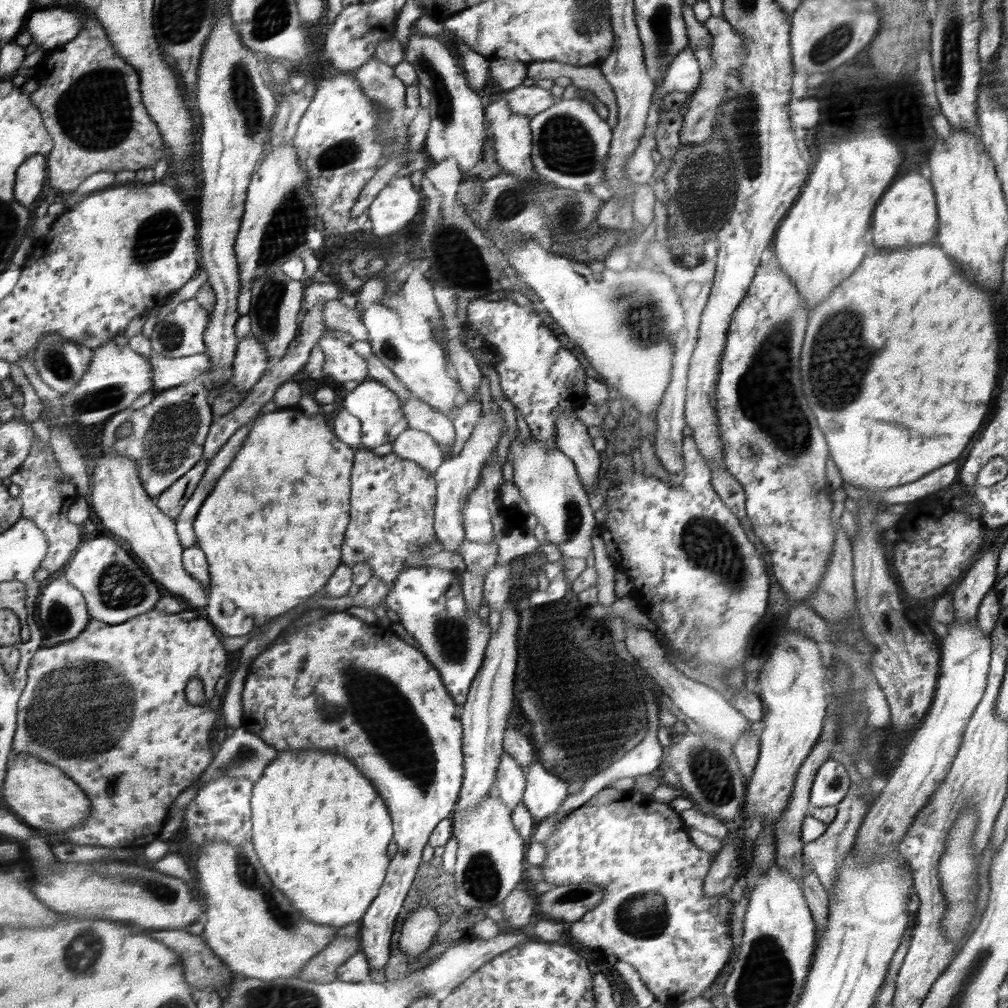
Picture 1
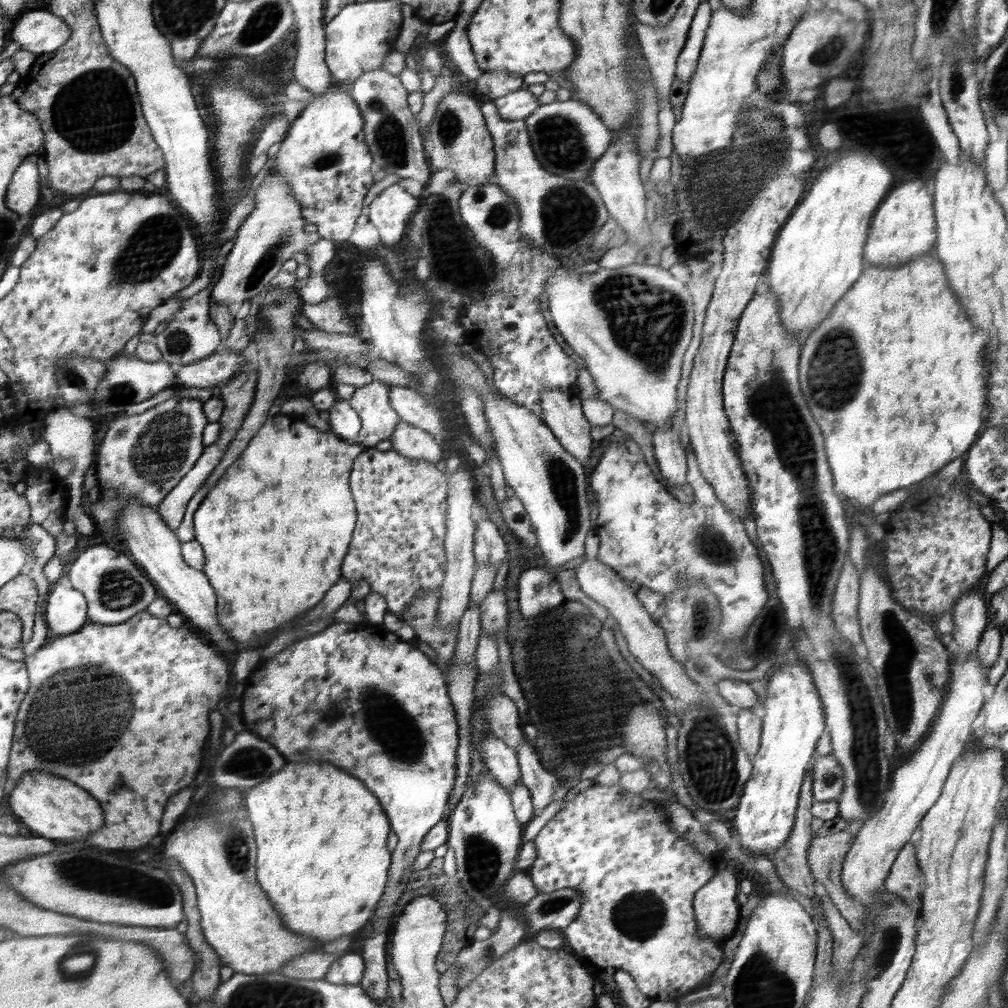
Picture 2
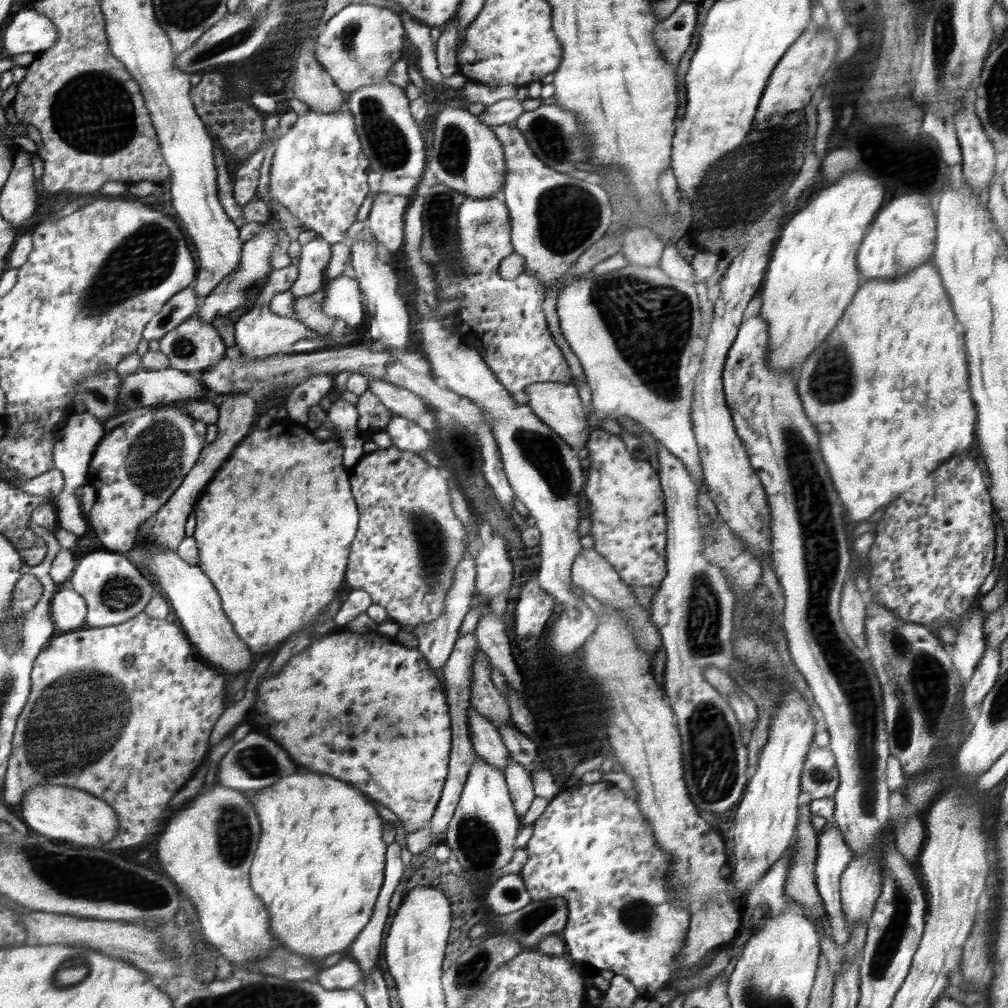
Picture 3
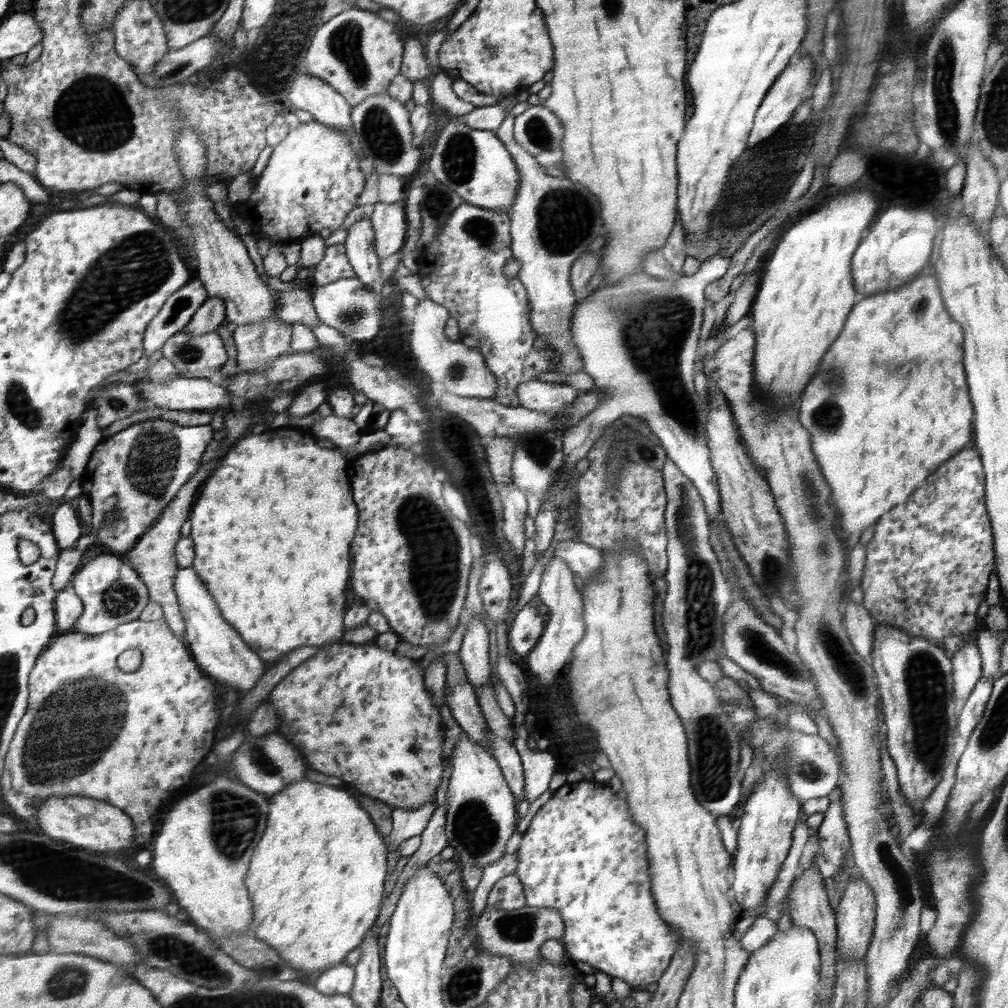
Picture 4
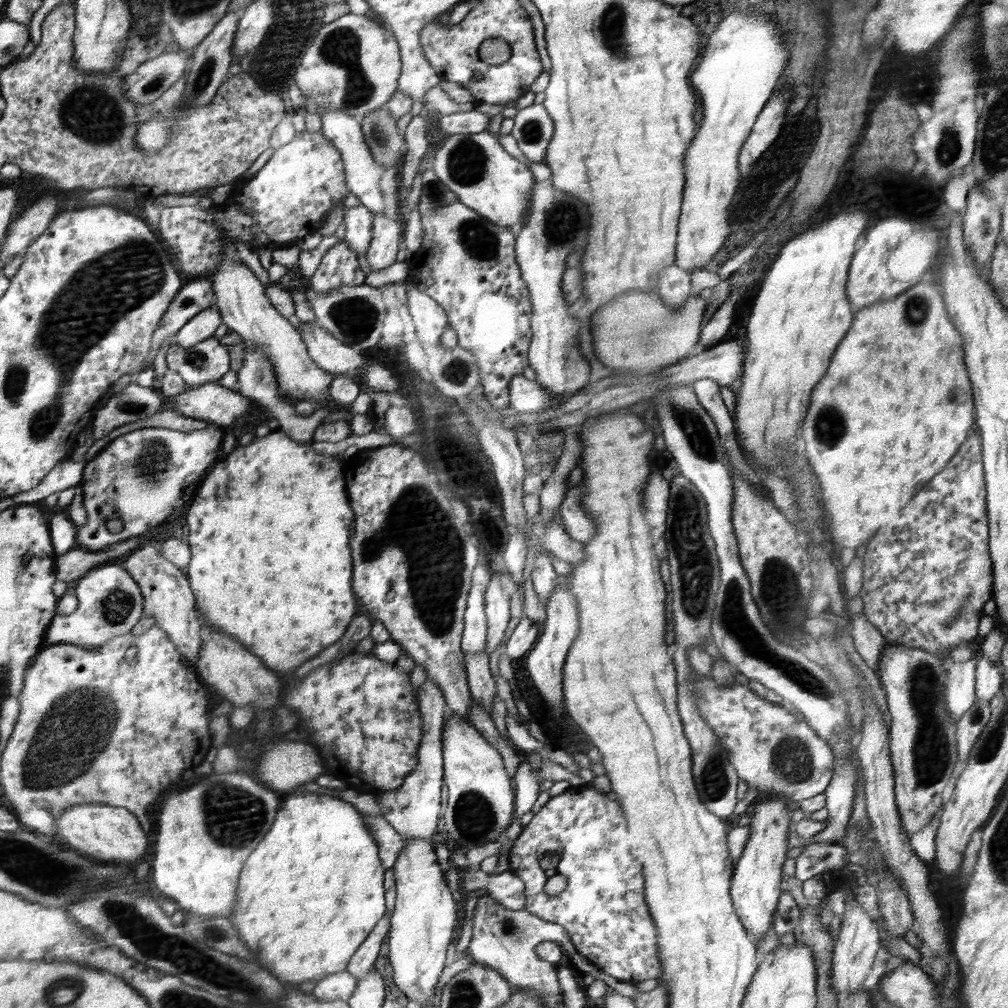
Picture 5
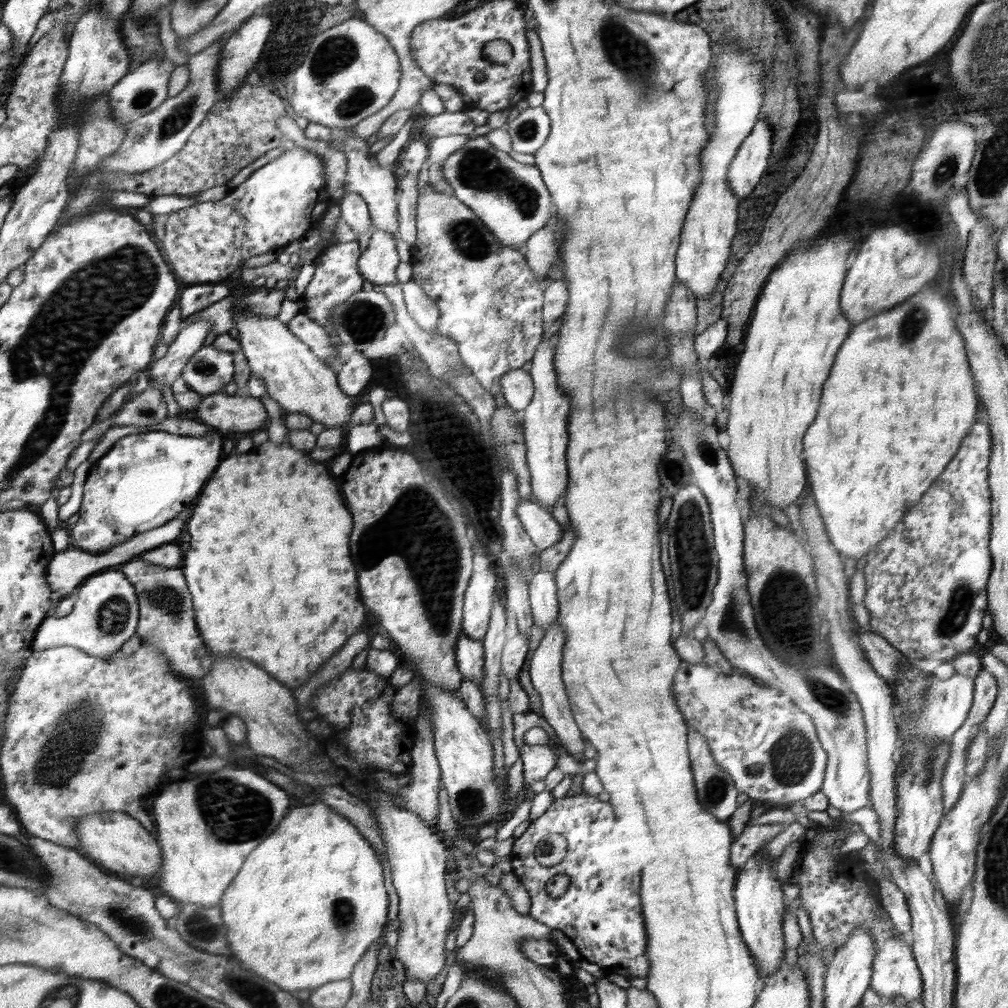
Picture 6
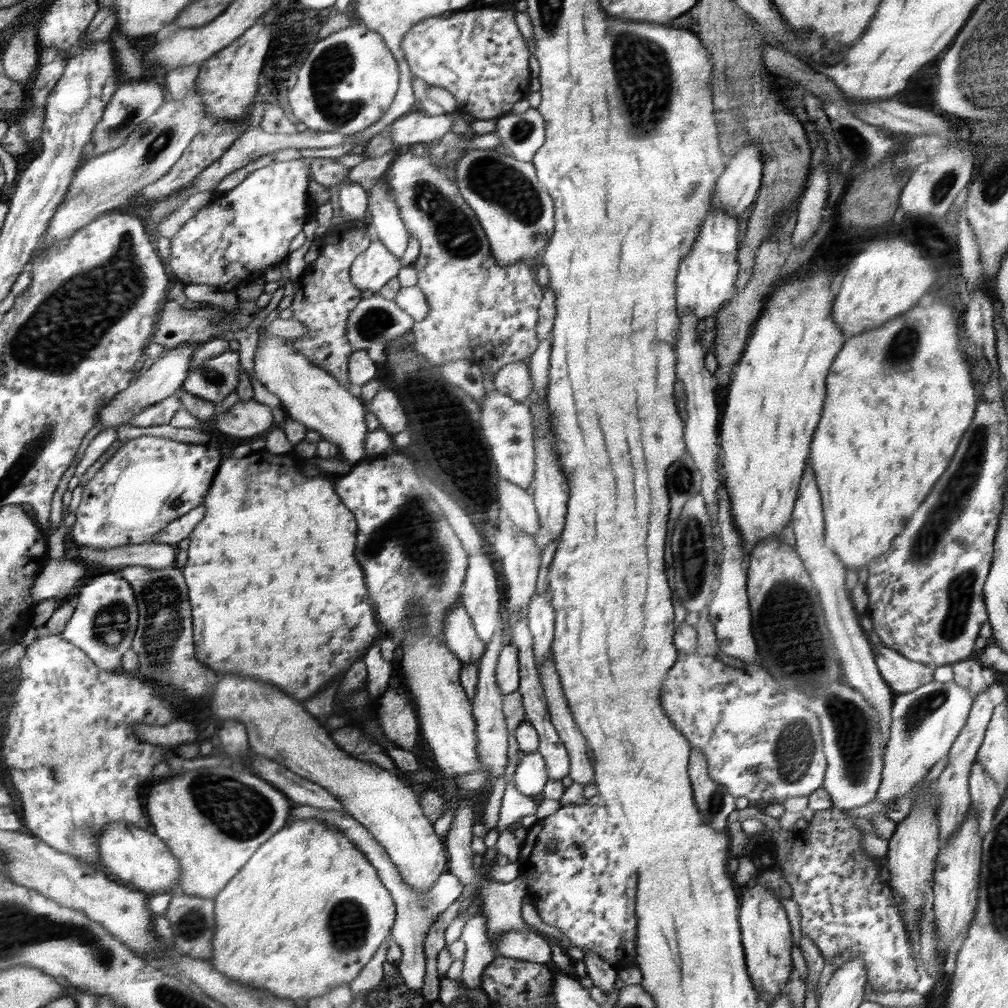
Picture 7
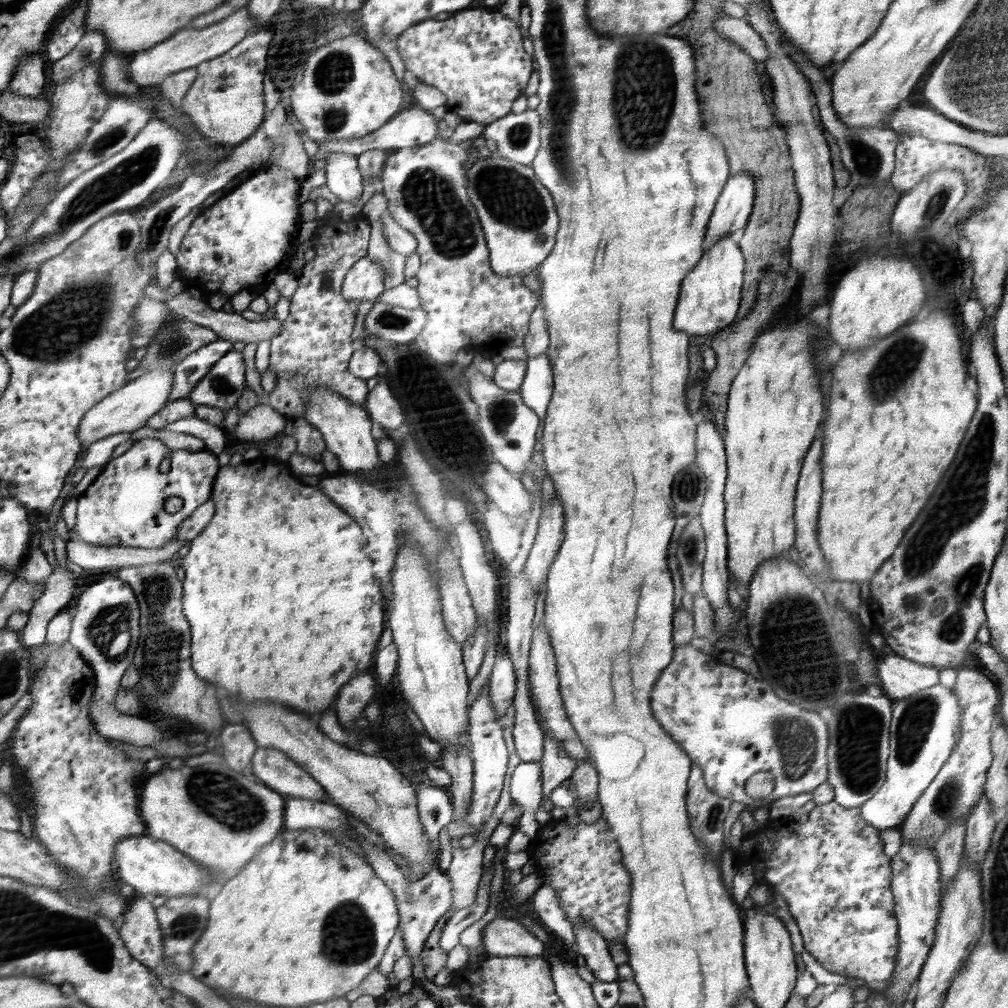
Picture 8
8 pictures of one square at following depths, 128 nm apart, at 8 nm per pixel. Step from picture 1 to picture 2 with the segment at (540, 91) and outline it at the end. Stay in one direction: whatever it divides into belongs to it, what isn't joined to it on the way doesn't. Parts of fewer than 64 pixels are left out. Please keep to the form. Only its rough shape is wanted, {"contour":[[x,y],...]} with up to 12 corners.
{"contour":[[525,87],[493,103],[506,120],[525,119],[540,106]]}

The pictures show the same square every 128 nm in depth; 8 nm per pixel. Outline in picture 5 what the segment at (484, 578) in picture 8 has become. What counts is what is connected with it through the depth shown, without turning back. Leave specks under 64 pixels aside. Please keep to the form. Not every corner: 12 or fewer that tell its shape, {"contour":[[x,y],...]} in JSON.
{"contour":[[474,584],[465,614],[466,656],[484,652],[487,584]]}

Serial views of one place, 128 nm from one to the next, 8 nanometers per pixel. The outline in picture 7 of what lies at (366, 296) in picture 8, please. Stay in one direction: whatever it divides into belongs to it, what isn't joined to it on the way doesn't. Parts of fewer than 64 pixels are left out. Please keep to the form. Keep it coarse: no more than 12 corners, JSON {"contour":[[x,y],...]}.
{"contour":[[373,237],[354,259],[352,282],[379,291],[398,275],[400,258]]}

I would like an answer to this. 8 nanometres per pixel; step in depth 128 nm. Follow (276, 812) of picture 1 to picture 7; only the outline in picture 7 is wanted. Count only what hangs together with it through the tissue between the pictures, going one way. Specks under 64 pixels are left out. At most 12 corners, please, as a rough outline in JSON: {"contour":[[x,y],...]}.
{"contour":[[291,820],[217,901],[217,970],[349,984],[394,922],[368,857]]}

